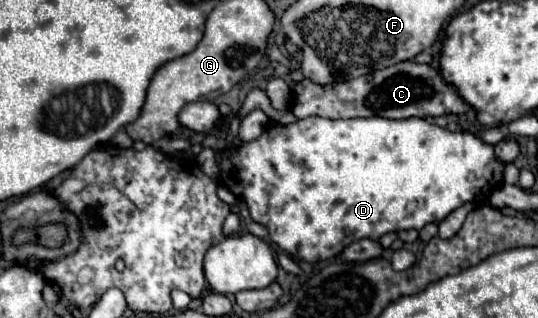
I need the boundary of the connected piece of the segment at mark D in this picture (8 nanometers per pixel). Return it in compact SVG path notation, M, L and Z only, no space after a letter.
M306 117L306 119L298 119L296 123L288 123L288 125L266 125L264 133L248 143L238 143L232 145L228 149L220 149L216 151L216 161L218 161L218 169L220 169L220 183L224 187L228 187L234 195L236 195L236 181L240 185L240 195L246 201L248 209L250 209L250 217L268 227L270 239L284 249L294 261L306 261L306 263L316 263L316 261L324 261L324 259L332 259L336 257L346 245L350 245L352 241L358 239L374 239L378 241L382 235L392 233L392 231L402 231L402 229L422 229L428 223L440 223L444 217L448 217L448 213L452 213L454 209L458 209L460 205L474 201L474 199L482 199L488 197L492 189L496 189L502 183L502 173L504 173L504 163L500 163L494 157L494 149L486 143L482 143L474 133L452 133L448 129L442 129L434 123L428 123L426 119L418 119L418 117L410 117L410 119L392 120L384 119L384 117L368 117L354 119L324 119L324 117Z

